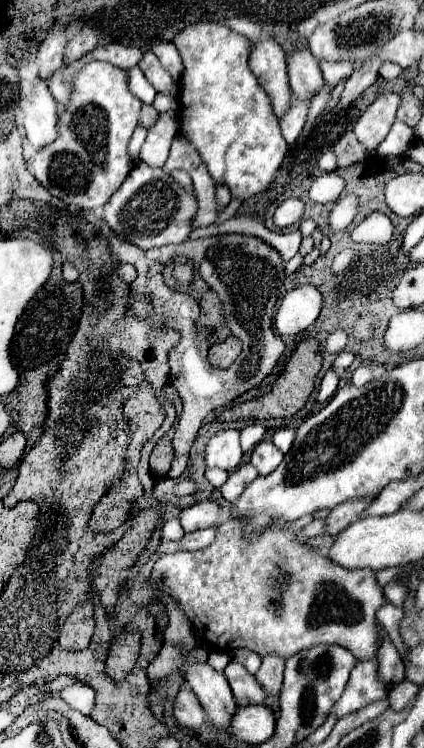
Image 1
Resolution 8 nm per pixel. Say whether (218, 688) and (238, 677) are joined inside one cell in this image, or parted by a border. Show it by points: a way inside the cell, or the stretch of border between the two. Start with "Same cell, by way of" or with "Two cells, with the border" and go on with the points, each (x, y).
Two cells, with the border (223, 673), (225, 674), (226, 679), (228, 680), (229, 686), (231, 687), (233, 696), (235, 697), (235, 702), (238, 704), (238, 707)

